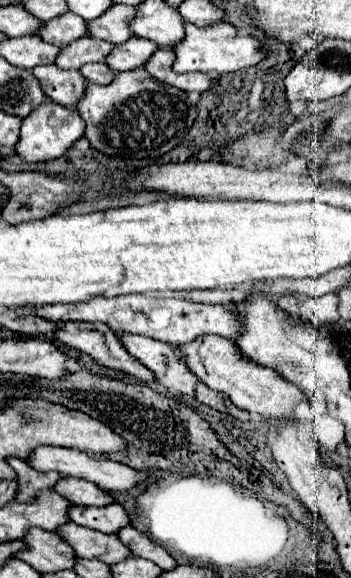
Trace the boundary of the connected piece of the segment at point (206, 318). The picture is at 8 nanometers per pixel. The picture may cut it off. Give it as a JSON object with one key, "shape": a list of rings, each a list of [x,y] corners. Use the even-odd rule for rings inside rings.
{"shape":[[[129,294],[129,296],[115,296],[103,298],[97,296],[89,302],[75,302],[75,304],[53,304],[53,306],[39,306],[37,314],[45,320],[53,322],[103,322],[117,332],[133,332],[143,334],[167,344],[181,344],[191,342],[201,334],[219,334],[223,338],[235,338],[241,332],[239,316],[225,308],[225,306],[205,306],[195,304],[189,300],[179,300],[173,296],[163,294]]]}

